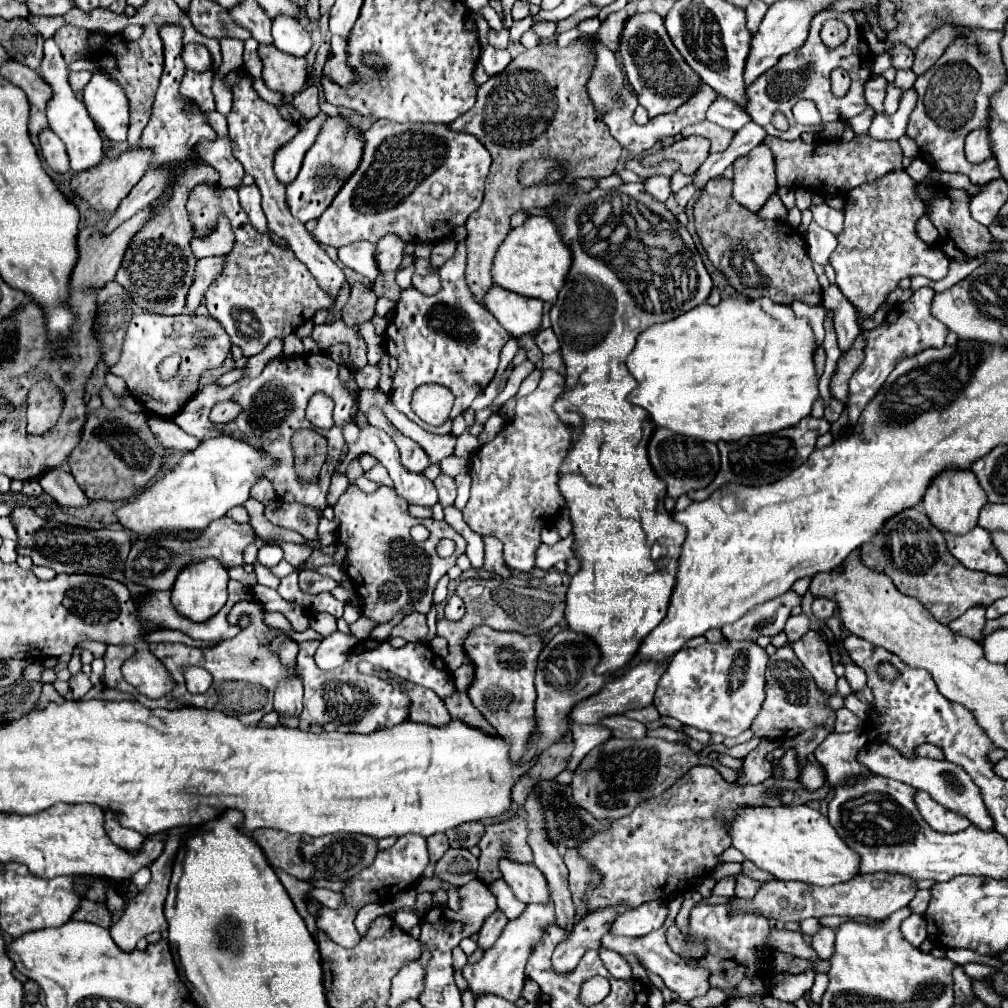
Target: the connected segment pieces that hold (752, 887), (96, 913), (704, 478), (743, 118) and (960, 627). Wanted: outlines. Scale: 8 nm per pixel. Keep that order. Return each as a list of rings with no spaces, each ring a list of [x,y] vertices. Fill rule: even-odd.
[[[738,874],[738,884],[736,884],[736,896],[738,898],[752,898],[752,894],[756,894],[756,890],[760,890],[760,882]]]
[[[84,900],[80,908],[82,908],[82,910],[72,916],[74,920],[94,922],[94,924],[100,924],[100,926],[104,926],[104,928],[110,928],[110,926],[112,926],[112,912],[108,910],[106,904],[102,904],[102,902],[92,902],[92,900]]]
[[[656,428],[656,432],[652,434],[650,444],[648,444],[648,456],[656,474],[668,484],[668,496],[672,498],[678,498],[686,494],[688,490],[698,490],[698,488],[708,486],[720,468],[720,456],[718,456],[716,444],[680,436],[664,428]]]
[[[720,96],[710,104],[710,108],[706,112],[706,120],[714,122],[722,128],[734,130],[734,132],[750,122],[750,118],[744,110],[740,110],[734,102],[730,102],[726,98],[720,98]]]
[[[974,606],[966,614],[962,614],[958,620],[950,622],[948,626],[962,636],[968,636],[972,640],[980,640],[982,638],[982,628],[984,628],[984,622],[986,622],[984,614],[986,614],[986,610],[982,606]]]

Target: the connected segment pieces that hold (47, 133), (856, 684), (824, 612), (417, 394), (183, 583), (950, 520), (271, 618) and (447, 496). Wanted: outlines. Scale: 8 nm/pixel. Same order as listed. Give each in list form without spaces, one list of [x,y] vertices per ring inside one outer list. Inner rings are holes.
[[[44,130],[40,136],[40,152],[46,160],[46,164],[58,172],[58,174],[66,174],[70,170],[70,164],[68,164],[68,154],[66,154],[66,148],[64,148],[64,142],[52,132],[52,130]]]
[[[854,662],[844,664],[844,668],[846,668],[846,680],[848,680],[852,692],[856,692],[856,690],[866,686],[866,674],[864,674],[862,668],[858,668]]]
[[[816,598],[814,604],[812,604],[812,612],[818,620],[826,620],[832,616],[832,612],[836,610],[836,602],[834,600],[828,600],[828,598]]]
[[[424,384],[422,388],[414,390],[412,408],[428,424],[440,426],[448,418],[452,404],[454,394],[440,384]]]
[[[208,558],[204,562],[196,562],[178,574],[176,584],[172,588],[172,606],[176,608],[176,612],[180,616],[184,616],[192,622],[206,622],[214,614],[218,614],[220,608],[226,604],[228,580],[230,580],[228,570],[220,562],[216,562],[214,558]]]
[[[946,470],[926,490],[922,508],[938,530],[954,536],[962,536],[962,534],[968,534],[968,530],[976,528],[978,514],[986,502],[988,502],[986,494],[978,486],[978,480],[970,470]]]
[[[266,611],[264,616],[264,621],[267,625],[281,629],[285,631],[292,631],[292,626],[290,622],[286,619],[284,615],[279,612],[268,612]]]
[[[440,474],[436,480],[436,490],[438,490],[438,496],[440,496],[440,504],[442,506],[450,506],[454,504],[454,498],[456,498],[456,484],[454,484],[454,478],[448,478],[446,474]]]

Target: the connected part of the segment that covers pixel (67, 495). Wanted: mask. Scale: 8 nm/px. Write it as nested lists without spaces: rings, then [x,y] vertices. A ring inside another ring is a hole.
[[[58,468],[46,470],[40,478],[38,478],[40,486],[44,488],[44,492],[48,492],[50,496],[56,498],[56,502],[60,506],[74,506],[74,508],[84,508],[88,506],[88,498],[86,494],[80,490],[80,486],[76,484],[76,480],[72,478],[70,472]]]

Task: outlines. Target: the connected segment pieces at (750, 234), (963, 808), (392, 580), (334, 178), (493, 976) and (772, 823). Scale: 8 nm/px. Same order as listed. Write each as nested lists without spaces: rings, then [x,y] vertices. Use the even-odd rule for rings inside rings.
[[[714,178],[706,184],[702,190],[702,196],[694,204],[694,220],[696,220],[696,232],[702,240],[702,246],[710,258],[710,262],[728,278],[728,282],[744,296],[748,298],[762,298],[768,296],[774,302],[780,304],[792,304],[794,300],[806,302],[806,304],[820,304],[822,300],[822,288],[818,284],[816,272],[812,268],[812,262],[806,256],[806,242],[800,236],[800,232],[790,226],[784,220],[762,220],[744,206],[740,206],[732,198],[730,180],[726,178]]]
[[[872,742],[872,744],[866,744],[864,748],[860,748],[858,760],[862,766],[872,770],[874,774],[888,776],[888,778],[900,780],[900,782],[904,782],[916,790],[928,792],[936,802],[940,802],[942,806],[948,806],[950,810],[956,810],[962,816],[966,816],[980,830],[994,830],[994,822],[992,822],[988,810],[984,808],[980,790],[976,788],[972,778],[960,766],[956,766],[948,760],[904,758],[898,750],[892,750],[892,746],[884,746],[884,742]]]
[[[350,484],[334,506],[334,514],[342,522],[336,554],[328,560],[326,554],[314,550],[310,560],[304,564],[304,570],[314,570],[328,562],[344,568],[362,600],[362,614],[380,624],[390,622],[398,610],[406,610],[408,614],[426,614],[432,606],[432,592],[438,580],[448,574],[448,570],[456,564],[456,558],[466,550],[466,540],[450,524],[444,520],[436,522],[432,518],[412,518],[408,512],[408,502],[386,486],[378,486],[374,492],[366,494],[358,486]],[[420,522],[424,522],[430,530],[430,538],[424,542],[414,542],[410,538],[410,528]],[[442,538],[450,538],[456,544],[450,558],[440,558],[436,554],[436,546]]]
[[[330,116],[326,118],[326,126],[320,130],[316,142],[306,152],[300,174],[292,184],[286,188],[286,198],[290,212],[300,220],[318,220],[320,214],[332,204],[332,198],[340,192],[340,186],[356,172],[356,166],[360,166],[360,154],[364,152],[364,130],[362,124],[352,122],[348,118]]]
[[[548,902],[546,906],[544,904],[528,904],[526,910],[522,912],[522,916],[508,922],[504,926],[498,942],[494,944],[494,948],[486,950],[486,954],[478,962],[466,964],[462,970],[474,998],[478,998],[480,994],[496,994],[508,1002],[516,1002],[520,998],[520,992],[522,992],[522,986],[526,980],[526,974],[524,974],[526,960],[528,960],[534,944],[542,938],[544,928],[548,924],[554,924],[554,904],[552,902]]]
[[[810,806],[742,808],[730,826],[732,846],[778,880],[834,886],[860,874],[860,856],[836,834],[828,818]]]

